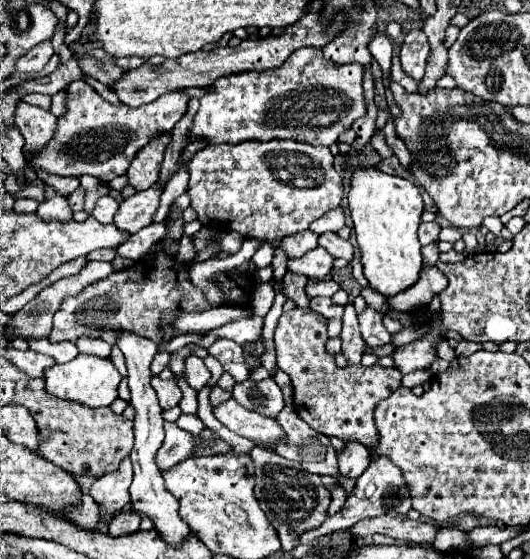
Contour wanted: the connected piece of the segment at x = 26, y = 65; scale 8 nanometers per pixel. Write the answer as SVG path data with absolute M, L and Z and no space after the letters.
M46 41L46 43L40 43L36 47L32 47L24 57L18 59L16 63L16 71L20 73L36 73L36 71L42 71L44 65L50 61L54 49L52 49L52 43Z

